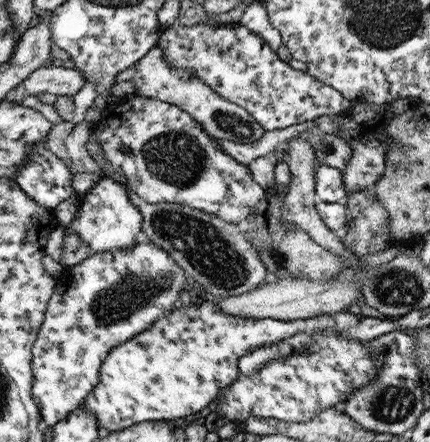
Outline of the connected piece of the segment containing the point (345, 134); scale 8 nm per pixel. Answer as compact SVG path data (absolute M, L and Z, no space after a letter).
M354 100L352 107L342 112L342 122L338 125L338 135L350 146L353 157L342 170L342 182L346 190L346 198L350 198L354 192L366 192L373 190L376 182L380 180L385 171L385 160L388 152L396 148L393 134L388 130L388 123L397 118L396 108L390 104L378 105L369 101Z

